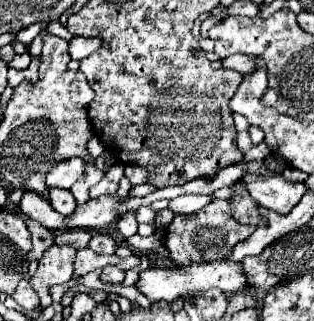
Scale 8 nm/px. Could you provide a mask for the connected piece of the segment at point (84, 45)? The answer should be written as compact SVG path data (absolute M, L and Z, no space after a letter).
M73 36L69 40L69 54L73 60L83 60L89 54L93 54L99 46L103 44L103 38L83 38L83 36Z

